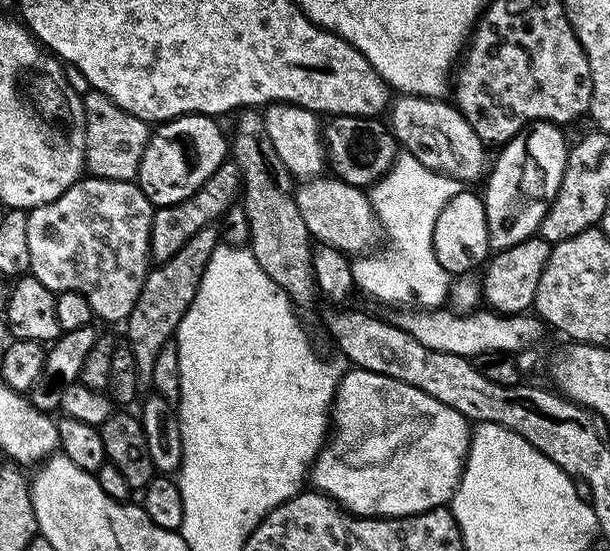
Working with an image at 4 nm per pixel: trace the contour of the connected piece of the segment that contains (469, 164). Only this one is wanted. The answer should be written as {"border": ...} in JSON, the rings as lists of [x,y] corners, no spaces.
{"border":[[[412,93],[399,95],[398,98],[393,101],[390,110],[390,130],[409,155],[431,172],[466,184],[485,175],[488,166],[486,146],[455,105],[438,98],[413,96]]]}

